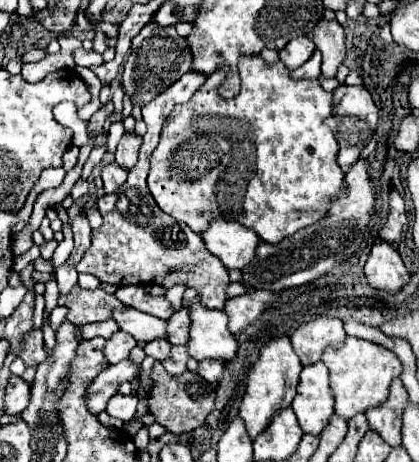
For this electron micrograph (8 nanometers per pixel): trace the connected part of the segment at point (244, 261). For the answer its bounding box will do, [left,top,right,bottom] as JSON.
[201,219,261,269]

